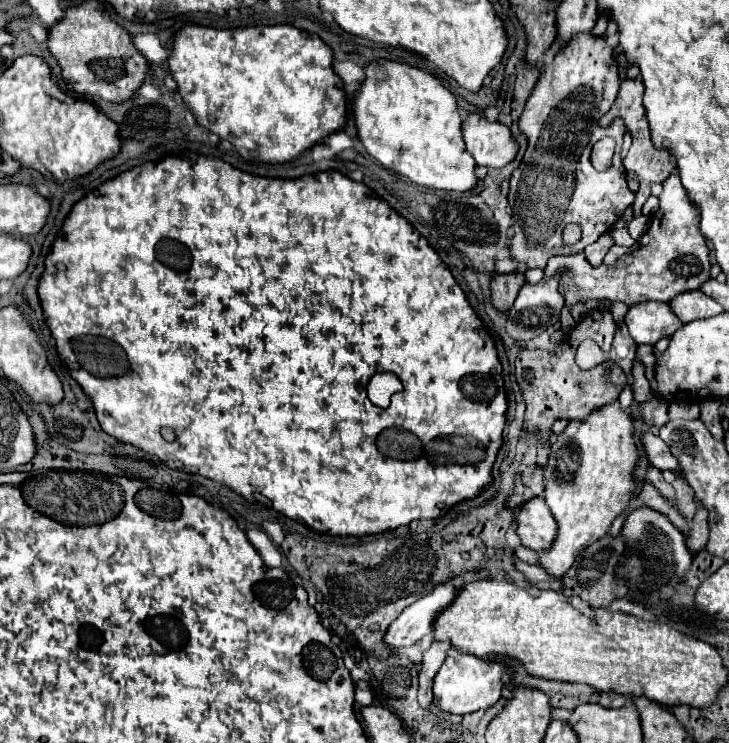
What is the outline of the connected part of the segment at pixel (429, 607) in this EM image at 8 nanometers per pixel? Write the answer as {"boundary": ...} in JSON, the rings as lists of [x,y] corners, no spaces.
{"boundary":[[[438,584],[432,594],[420,598],[412,606],[408,606],[388,628],[384,642],[390,648],[408,648],[420,642],[426,634],[432,632],[432,620],[434,616],[446,608],[458,588],[454,584]]]}

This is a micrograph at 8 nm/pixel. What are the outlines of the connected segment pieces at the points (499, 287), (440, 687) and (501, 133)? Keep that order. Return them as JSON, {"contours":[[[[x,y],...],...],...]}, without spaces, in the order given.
{"contours":[[[[510,272],[502,276],[494,276],[490,282],[490,292],[492,292],[492,304],[498,312],[506,314],[510,306],[514,304],[518,290],[524,286],[524,276],[520,272]]],[[[456,654],[456,656],[448,656],[444,660],[444,664],[440,666],[438,674],[434,676],[434,706],[440,712],[450,712],[450,714],[468,714],[468,712],[476,712],[476,710],[486,710],[492,704],[496,704],[496,700],[500,698],[500,690],[502,690],[502,672],[506,668],[502,664],[488,664],[486,660],[480,660],[476,656],[470,654]]],[[[472,112],[462,122],[462,136],[466,152],[480,166],[502,168],[514,160],[518,146],[512,140],[510,130],[500,122],[490,122],[482,114]]]]}

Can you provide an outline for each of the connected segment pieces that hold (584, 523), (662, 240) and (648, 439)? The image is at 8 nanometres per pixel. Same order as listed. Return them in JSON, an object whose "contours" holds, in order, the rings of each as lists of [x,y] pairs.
{"contours":[[[[612,402],[596,412],[592,412],[586,420],[570,420],[566,430],[554,438],[550,448],[548,464],[544,466],[544,500],[556,518],[558,534],[552,546],[540,554],[538,562],[550,576],[564,576],[574,560],[586,550],[590,544],[598,542],[610,530],[614,518],[628,508],[628,502],[634,492],[632,472],[636,466],[638,450],[632,438],[634,426],[630,410],[622,410],[618,402]]],[[[674,170],[662,186],[664,192],[660,196],[660,208],[652,216],[646,234],[642,234],[634,246],[612,246],[598,268],[594,268],[584,258],[584,252],[572,256],[554,256],[548,260],[548,266],[544,268],[544,278],[558,276],[558,288],[562,288],[564,296],[564,308],[560,314],[562,332],[568,334],[570,328],[576,324],[570,308],[578,302],[620,300],[628,306],[646,300],[670,302],[676,294],[696,290],[710,278],[710,250],[698,230],[698,212],[688,200],[678,172]]],[[[646,432],[642,436],[642,446],[644,446],[644,454],[648,456],[652,466],[656,466],[658,470],[674,470],[674,472],[678,472],[678,460],[670,454],[666,442],[660,440],[656,434]]]]}

